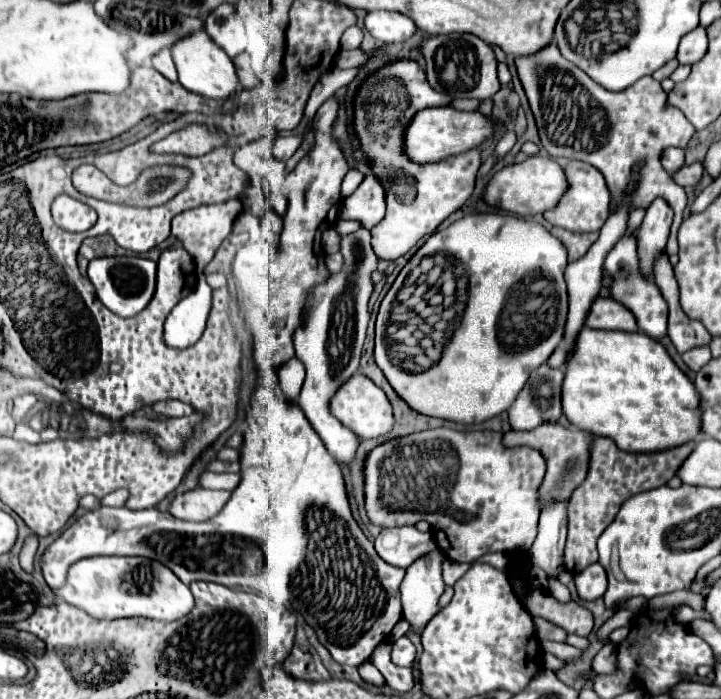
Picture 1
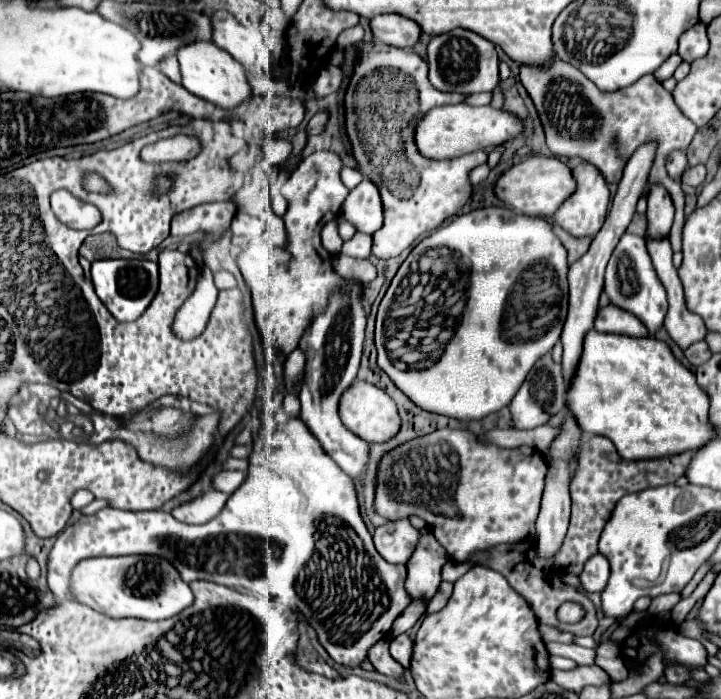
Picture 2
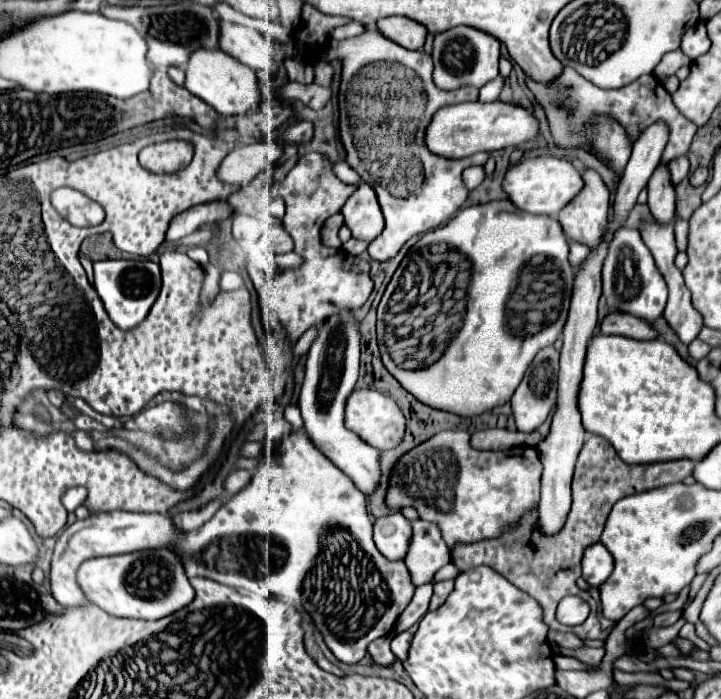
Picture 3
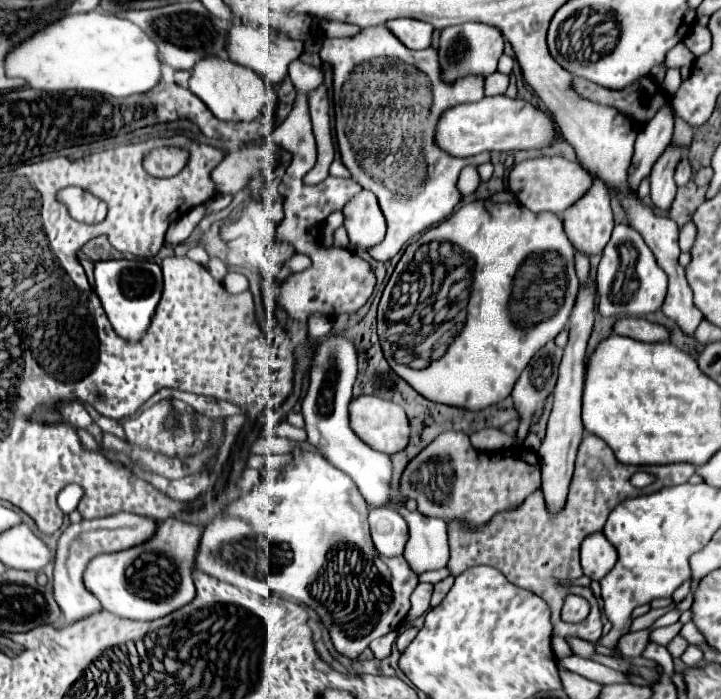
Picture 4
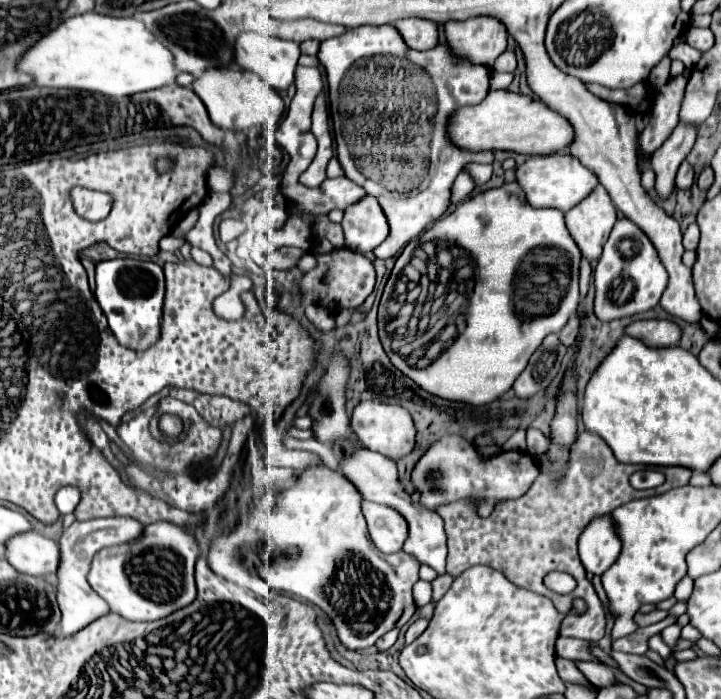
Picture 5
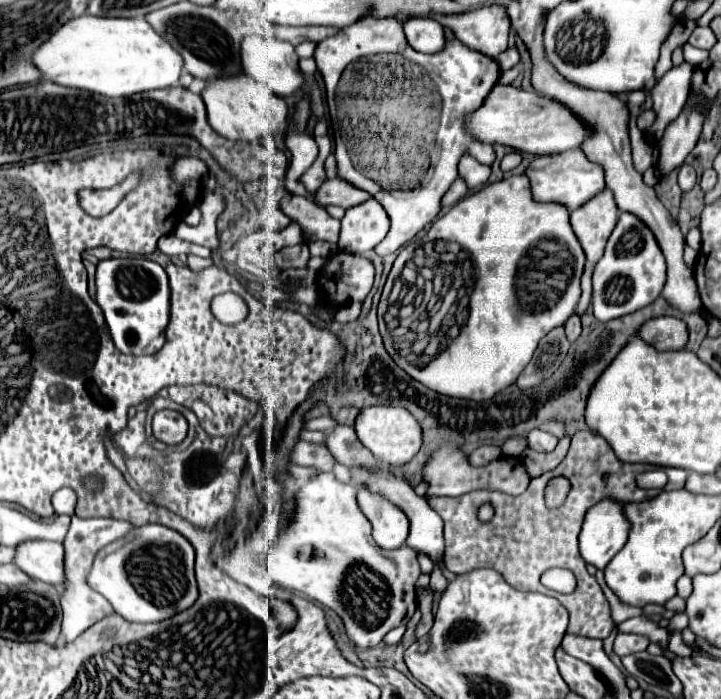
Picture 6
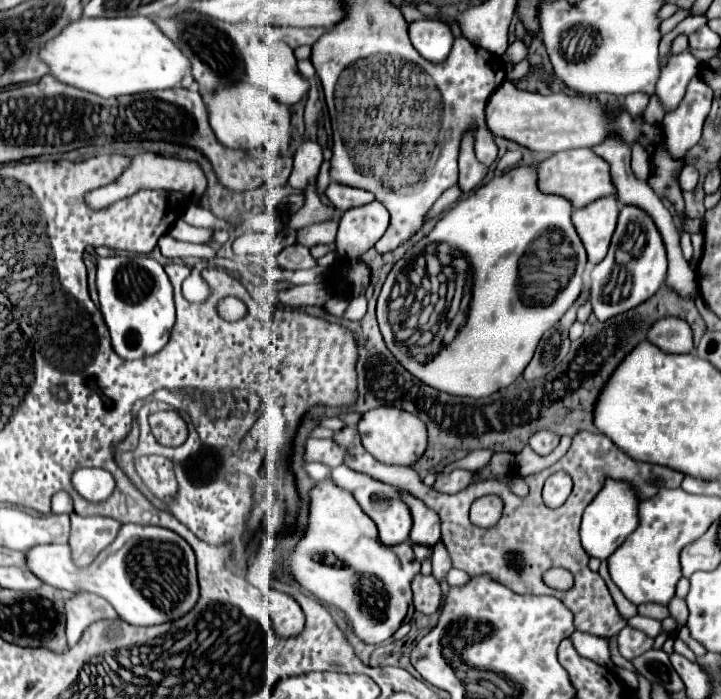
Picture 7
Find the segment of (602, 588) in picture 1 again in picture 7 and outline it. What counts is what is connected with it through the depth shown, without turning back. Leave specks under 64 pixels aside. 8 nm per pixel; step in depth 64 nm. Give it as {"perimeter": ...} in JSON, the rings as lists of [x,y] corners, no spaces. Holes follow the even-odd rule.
{"perimeter":[[[608,480],[608,484],[604,484],[600,494],[592,500],[592,504],[584,510],[584,516],[582,516],[580,540],[582,540],[584,552],[590,558],[598,558],[600,562],[608,560],[612,552],[636,530],[636,524],[638,524],[636,504],[638,504],[638,498],[628,484],[616,482],[616,480]]]}

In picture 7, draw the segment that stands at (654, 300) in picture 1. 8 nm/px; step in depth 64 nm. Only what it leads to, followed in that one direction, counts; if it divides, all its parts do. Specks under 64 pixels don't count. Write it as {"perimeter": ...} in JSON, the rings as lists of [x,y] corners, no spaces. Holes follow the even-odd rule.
{"perimeter":[[[624,206],[618,216],[618,226],[614,230],[610,250],[606,258],[592,270],[592,310],[600,322],[628,312],[648,298],[652,298],[666,280],[666,252],[656,232],[656,226],[644,212],[632,206]]]}

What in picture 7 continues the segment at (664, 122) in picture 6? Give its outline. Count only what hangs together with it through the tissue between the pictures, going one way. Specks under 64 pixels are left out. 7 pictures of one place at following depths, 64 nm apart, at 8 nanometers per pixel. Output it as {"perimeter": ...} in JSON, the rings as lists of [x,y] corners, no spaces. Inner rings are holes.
{"perimeter":[[[686,50],[680,56],[672,56],[668,64],[662,68],[654,94],[658,96],[664,112],[672,112],[674,108],[678,108],[686,94],[688,80],[696,76],[698,66],[700,62]]]}

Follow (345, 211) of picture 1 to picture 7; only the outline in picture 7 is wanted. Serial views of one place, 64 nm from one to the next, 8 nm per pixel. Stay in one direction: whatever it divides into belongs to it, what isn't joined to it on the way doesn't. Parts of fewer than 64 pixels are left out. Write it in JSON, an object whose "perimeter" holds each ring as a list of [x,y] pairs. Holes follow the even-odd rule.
{"perimeter":[[[380,202],[350,208],[340,218],[336,250],[346,260],[358,260],[388,228],[388,210]]]}

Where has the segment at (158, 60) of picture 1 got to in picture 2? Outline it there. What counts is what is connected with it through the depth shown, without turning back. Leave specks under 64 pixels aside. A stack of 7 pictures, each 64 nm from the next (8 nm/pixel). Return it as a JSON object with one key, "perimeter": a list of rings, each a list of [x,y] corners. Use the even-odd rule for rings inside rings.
{"perimeter":[[[166,56],[160,60],[158,64],[160,72],[164,72],[172,82],[180,82],[180,68],[178,68],[178,60],[174,56]]]}

